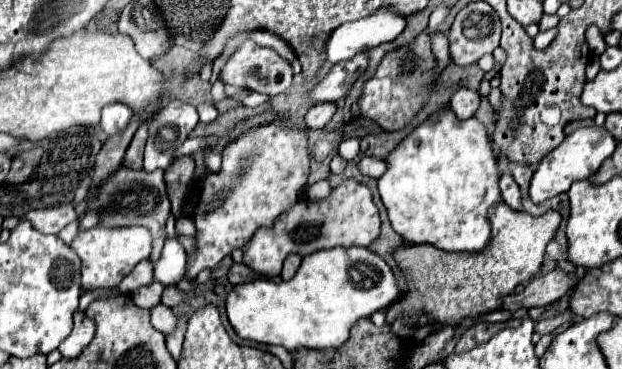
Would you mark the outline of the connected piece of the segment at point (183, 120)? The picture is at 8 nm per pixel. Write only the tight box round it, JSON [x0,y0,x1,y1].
[143,100,199,172]

